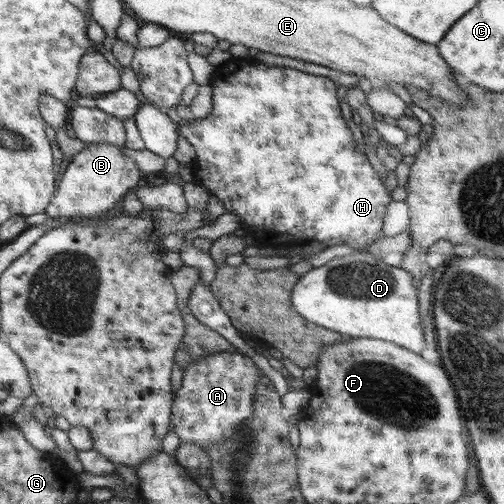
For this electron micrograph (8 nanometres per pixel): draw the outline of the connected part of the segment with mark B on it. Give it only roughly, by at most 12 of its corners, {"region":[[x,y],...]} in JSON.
{"region":[[87,144],[45,210],[63,220],[117,212],[140,180],[121,148]]}

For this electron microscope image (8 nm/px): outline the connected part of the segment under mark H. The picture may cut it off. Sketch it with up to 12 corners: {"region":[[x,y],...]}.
{"region":[[232,57],[180,125],[240,226],[382,236],[336,83]]}

